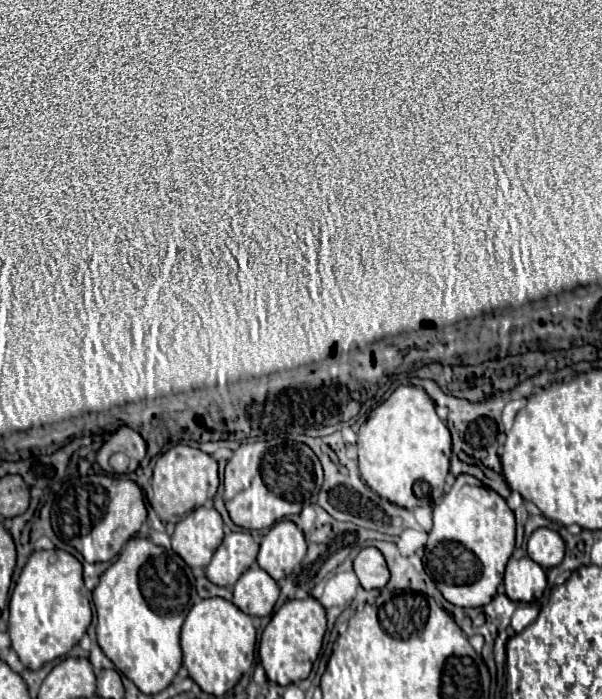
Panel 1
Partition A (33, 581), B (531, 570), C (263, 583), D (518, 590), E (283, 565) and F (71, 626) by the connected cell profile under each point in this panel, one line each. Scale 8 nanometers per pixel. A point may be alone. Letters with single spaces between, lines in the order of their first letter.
A F
B D
C
E

